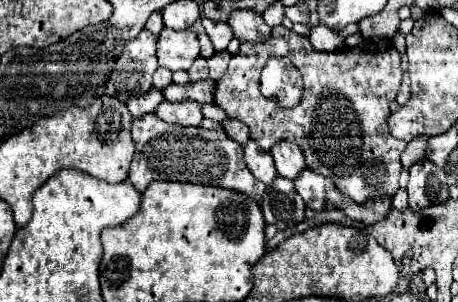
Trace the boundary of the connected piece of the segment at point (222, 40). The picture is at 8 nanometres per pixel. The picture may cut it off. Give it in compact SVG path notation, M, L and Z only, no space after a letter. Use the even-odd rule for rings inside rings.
M203 18L203 26L205 26L205 32L211 38L215 50L225 50L229 40L233 38L231 26L227 22L213 22L209 18Z

